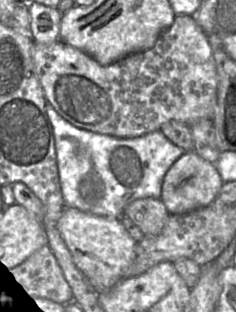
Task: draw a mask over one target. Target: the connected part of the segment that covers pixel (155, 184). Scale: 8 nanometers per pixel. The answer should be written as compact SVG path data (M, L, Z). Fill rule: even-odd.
M45 104L45 111L52 126L58 168L59 183L65 207L79 209L93 215L103 216L110 219L120 219L128 203L141 198L161 198L161 188L164 177L185 150L169 141L164 134L158 130L135 138L117 138L110 135L99 134L75 127L60 116L52 105ZM100 178L103 185L103 196L98 199L94 196L97 184L91 183L92 200L87 202L80 191L80 185L85 179L93 180Z

